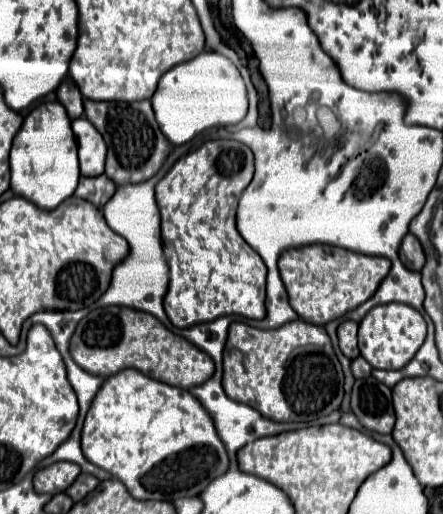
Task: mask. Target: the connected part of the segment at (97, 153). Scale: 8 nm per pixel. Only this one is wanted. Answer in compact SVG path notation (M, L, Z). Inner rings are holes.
M82 116L72 122L72 130L78 140L78 156L80 156L80 172L82 176L98 176L104 172L106 160L106 142L94 126Z

